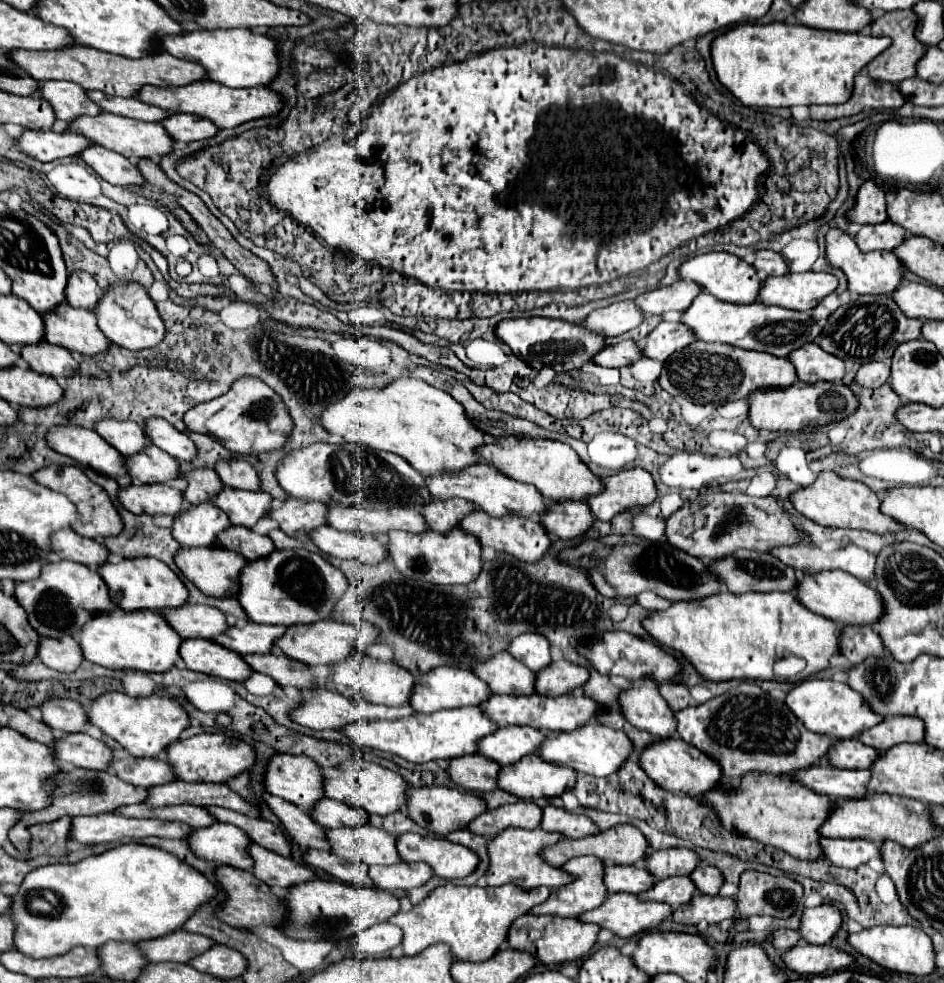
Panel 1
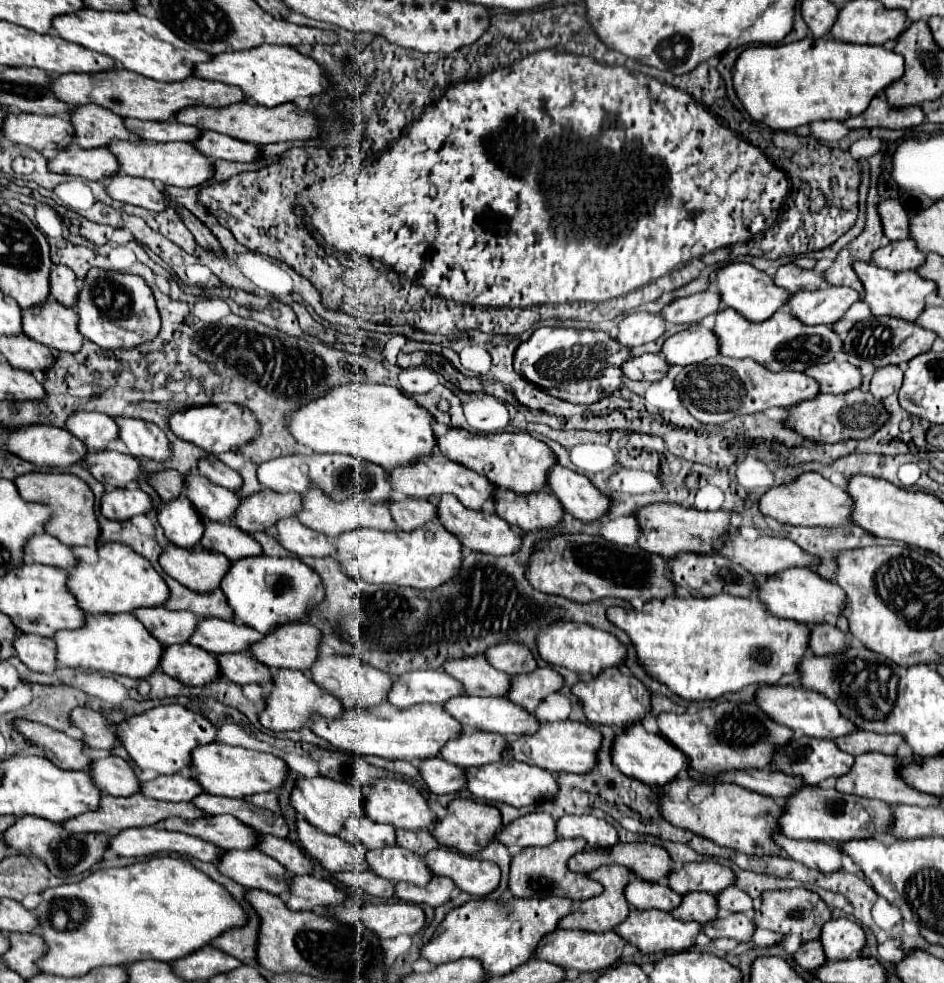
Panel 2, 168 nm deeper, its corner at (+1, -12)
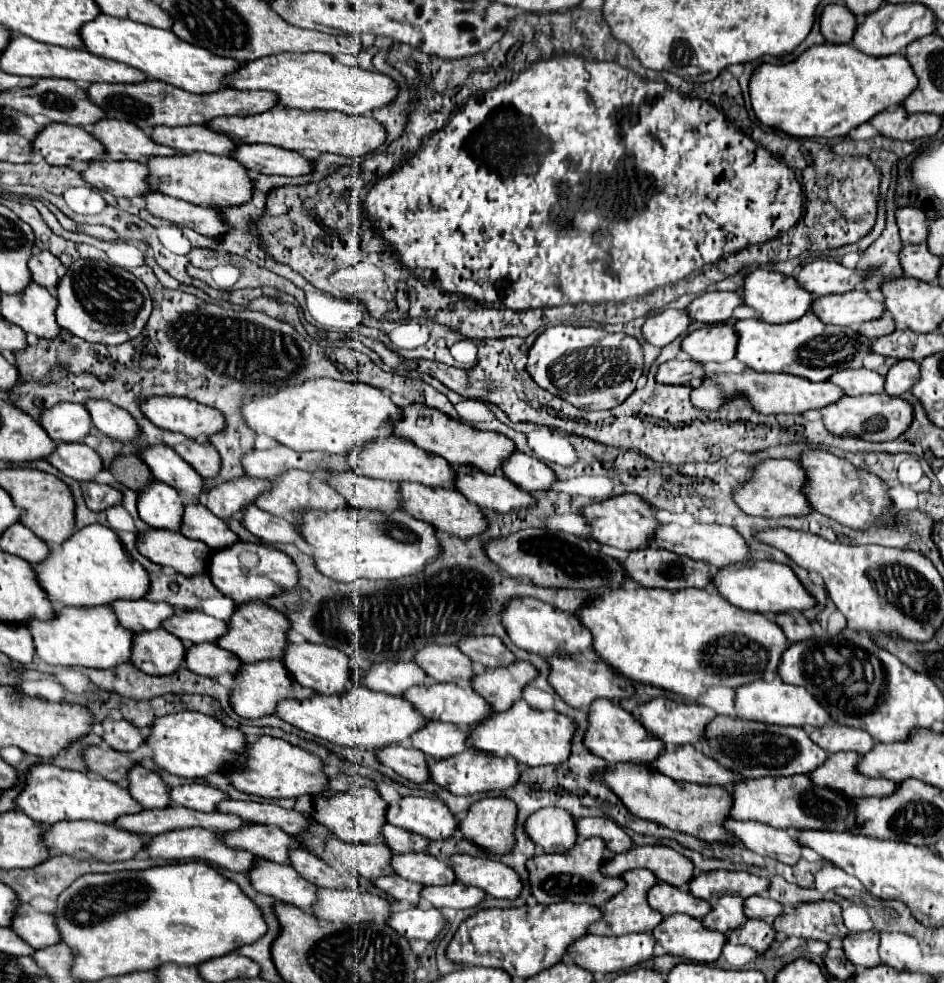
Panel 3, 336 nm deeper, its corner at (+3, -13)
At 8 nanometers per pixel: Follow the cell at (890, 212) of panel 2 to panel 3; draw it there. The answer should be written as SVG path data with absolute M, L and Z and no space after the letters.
M898 208L896 224L900 228L902 244L920 244L926 240L926 216L920 208Z

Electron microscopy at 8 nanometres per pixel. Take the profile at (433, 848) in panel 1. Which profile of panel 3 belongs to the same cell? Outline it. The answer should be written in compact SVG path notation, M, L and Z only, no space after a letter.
M454 854L448 858L448 864L454 870L458 882L476 886L494 898L514 900L522 890L522 882L518 880L516 872L502 862L474 858L468 854Z

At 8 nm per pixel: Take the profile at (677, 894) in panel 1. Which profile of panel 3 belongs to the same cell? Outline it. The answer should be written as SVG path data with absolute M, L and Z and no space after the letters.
M720 896L712 902L712 910L700 920L706 928L728 932L738 928L746 920L742 912L742 898L738 896Z

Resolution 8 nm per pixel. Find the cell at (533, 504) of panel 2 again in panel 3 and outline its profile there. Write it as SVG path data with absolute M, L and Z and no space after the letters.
M456 466L456 490L470 502L476 502L484 510L498 514L510 514L514 510L530 510L536 506L536 498L520 490L504 474L484 474L470 466Z

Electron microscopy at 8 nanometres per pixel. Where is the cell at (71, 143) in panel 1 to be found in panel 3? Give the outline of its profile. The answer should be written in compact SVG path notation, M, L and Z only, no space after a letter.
M90 160L86 162L86 170L82 170L80 174L86 184L102 192L110 192L114 196L134 198L144 196L150 190L150 186L144 182L148 174L146 166L132 160L120 160L120 162Z

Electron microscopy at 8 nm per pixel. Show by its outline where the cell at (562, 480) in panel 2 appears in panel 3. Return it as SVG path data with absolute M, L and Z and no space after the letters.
M514 454L502 468L504 476L508 476L512 482L516 482L520 488L532 492L532 494L542 494L554 488L558 482L556 472L546 466L542 460L528 456L528 454Z

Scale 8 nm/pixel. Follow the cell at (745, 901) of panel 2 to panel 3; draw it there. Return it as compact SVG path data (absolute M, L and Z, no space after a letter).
M750 896L744 900L744 914L748 918L774 920L778 914L782 914L782 906L766 896Z

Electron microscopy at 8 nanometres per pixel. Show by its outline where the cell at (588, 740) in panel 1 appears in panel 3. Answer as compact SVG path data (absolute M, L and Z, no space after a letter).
M524 700L516 702L508 712L494 712L488 720L472 730L472 742L468 746L488 752L492 756L512 756L526 766L558 766L570 758L572 738L576 732L576 722L558 714L556 710L536 710Z

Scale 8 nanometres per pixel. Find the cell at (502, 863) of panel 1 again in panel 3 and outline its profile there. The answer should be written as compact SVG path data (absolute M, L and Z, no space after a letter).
M582 838L566 852L538 854L526 862L532 896L540 904L570 900L570 902L584 902L602 908L602 904L608 902L608 898L612 898L624 888L622 878L606 878L598 872L604 860L606 860L606 850L604 850L604 840L600 838L586 838L586 840Z

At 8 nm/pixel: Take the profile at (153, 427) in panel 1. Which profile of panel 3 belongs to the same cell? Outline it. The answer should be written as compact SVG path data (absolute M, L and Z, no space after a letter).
M92 400L92 402L86 402L86 408L92 416L92 422L94 426L110 436L112 440L118 440L118 442L128 442L128 444L136 444L140 440L140 428L136 424L136 420L122 408L110 404L110 402L104 402L104 400Z

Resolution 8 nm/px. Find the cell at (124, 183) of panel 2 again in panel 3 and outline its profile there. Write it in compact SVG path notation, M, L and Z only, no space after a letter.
M148 192L142 196L146 202L146 210L162 220L168 220L178 226L188 226L204 236L218 236L226 232L224 220L212 210L204 206L196 206L162 192Z

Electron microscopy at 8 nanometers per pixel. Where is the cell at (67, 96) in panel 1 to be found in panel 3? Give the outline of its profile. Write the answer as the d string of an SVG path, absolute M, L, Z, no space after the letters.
M102 118L92 126L92 136L104 146L106 160L146 162L150 156L172 156L176 150L152 142L136 124Z

